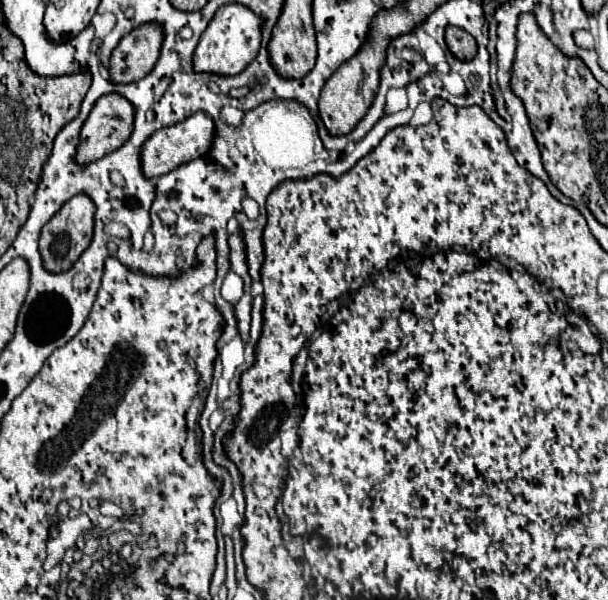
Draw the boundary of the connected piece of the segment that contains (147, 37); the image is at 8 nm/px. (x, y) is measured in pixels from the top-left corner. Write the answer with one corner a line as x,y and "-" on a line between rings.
156,22
138,26
126,34
110,58
110,80
136,82
150,74
160,56
164,34

